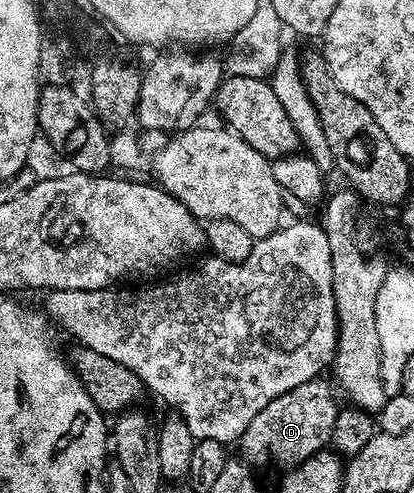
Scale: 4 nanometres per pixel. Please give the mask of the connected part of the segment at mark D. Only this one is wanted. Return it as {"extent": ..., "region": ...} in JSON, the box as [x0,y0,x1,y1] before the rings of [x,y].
{"extent":[239,377,339,469],"region":[[[325,377],[310,379],[289,393],[274,398],[265,405],[245,429],[239,440],[240,454],[250,466],[265,465],[271,457],[285,469],[299,466],[311,459],[317,452],[324,450],[331,440],[332,430],[339,410],[335,399],[336,390]]]}

